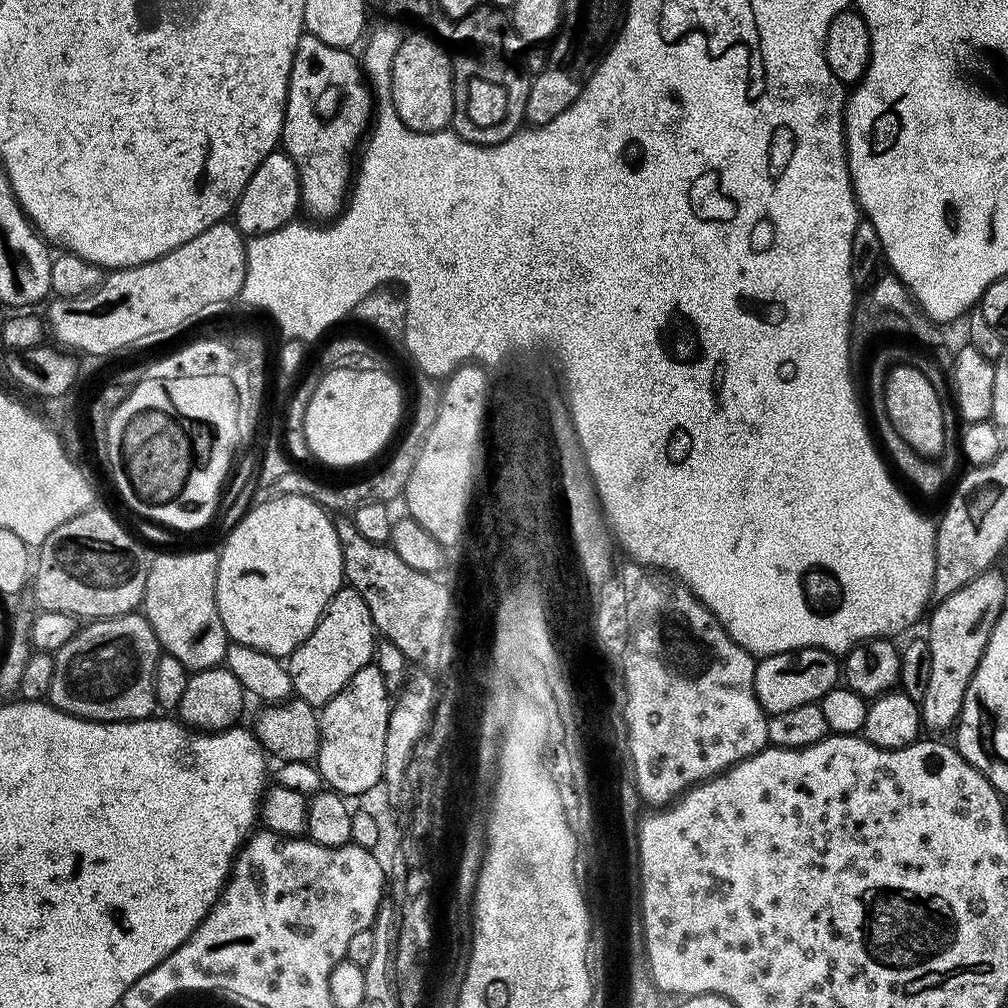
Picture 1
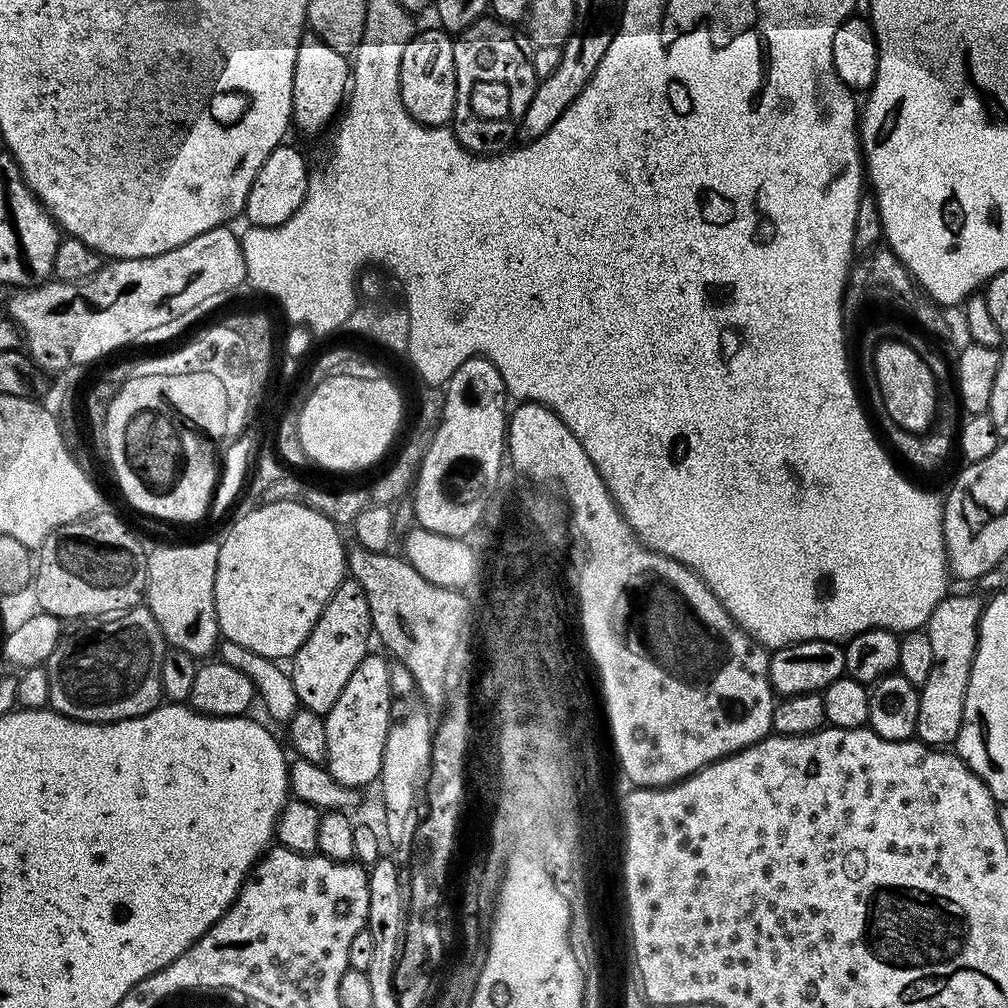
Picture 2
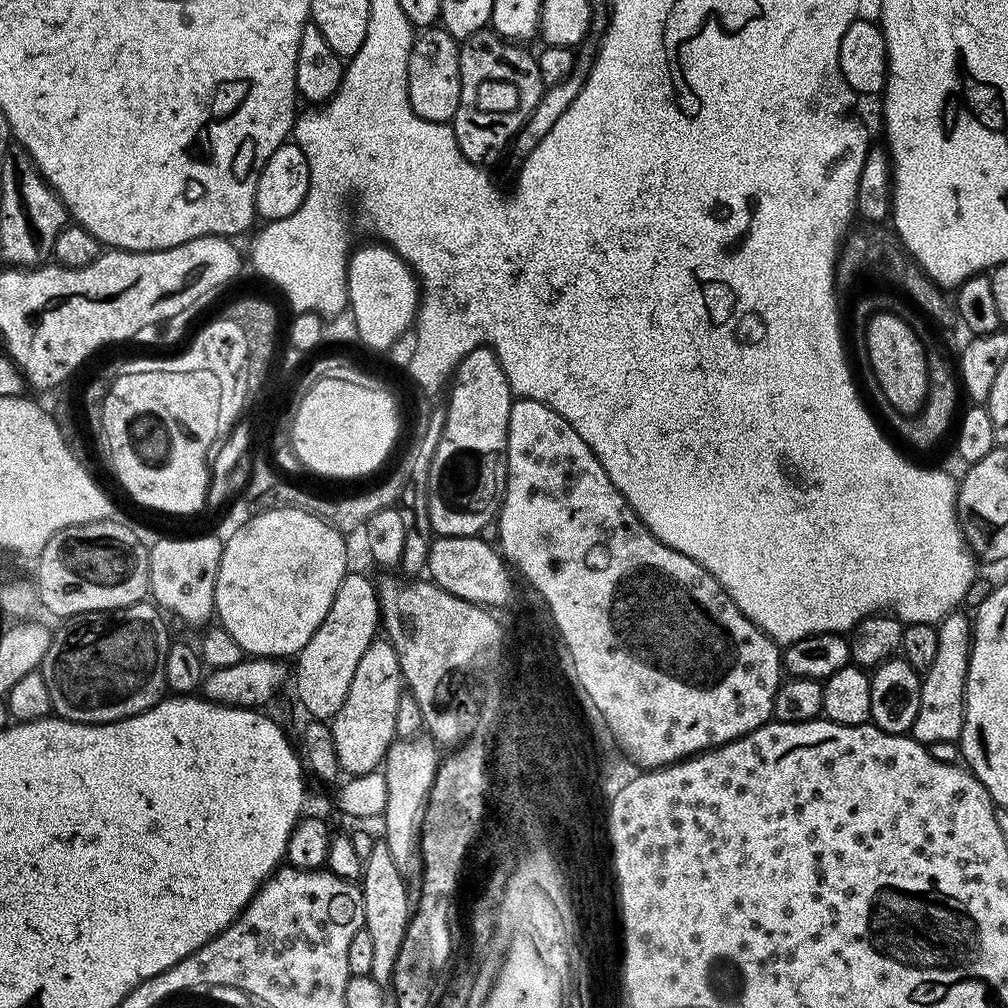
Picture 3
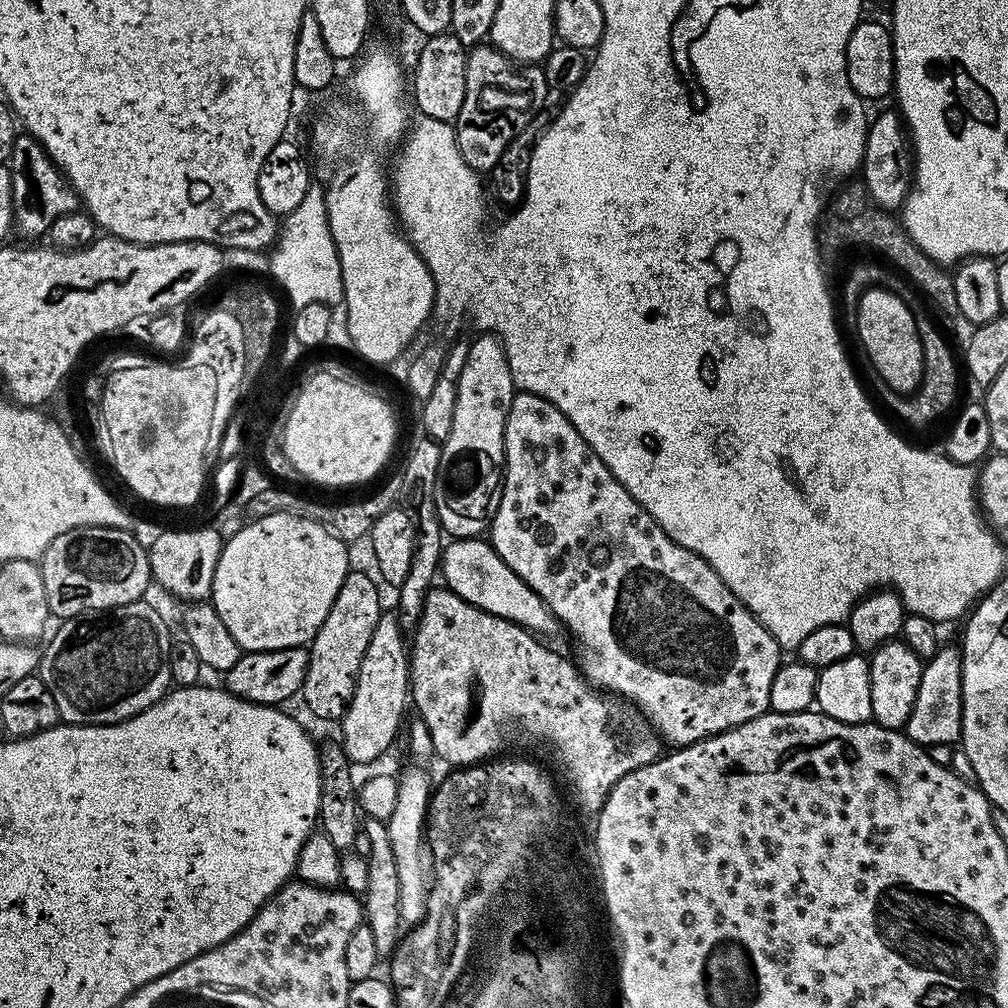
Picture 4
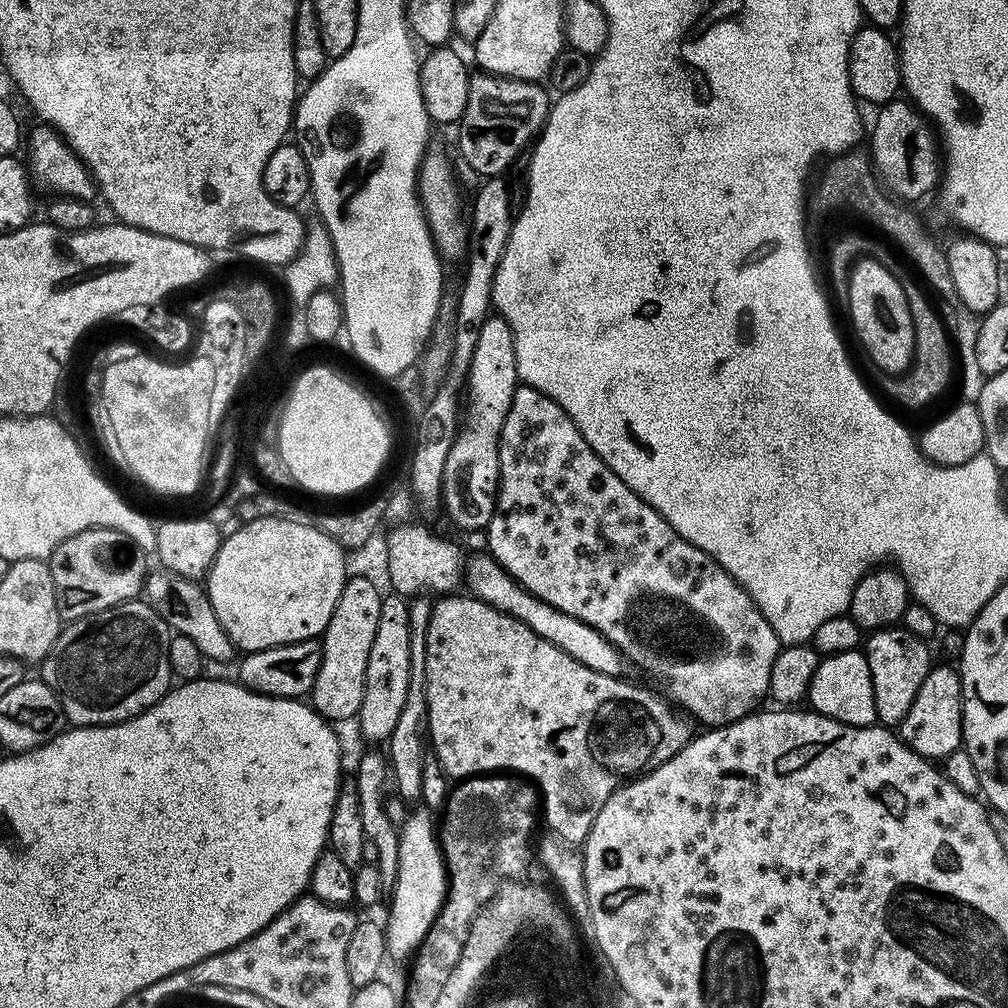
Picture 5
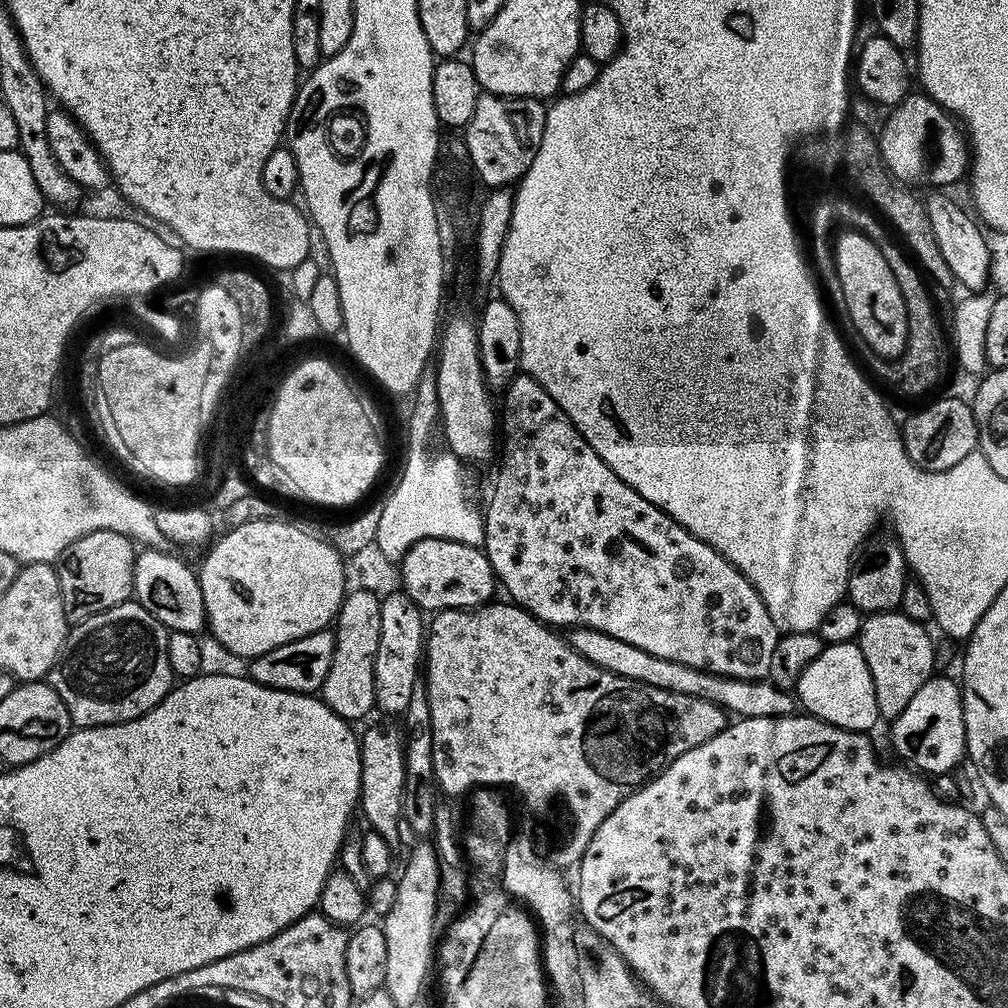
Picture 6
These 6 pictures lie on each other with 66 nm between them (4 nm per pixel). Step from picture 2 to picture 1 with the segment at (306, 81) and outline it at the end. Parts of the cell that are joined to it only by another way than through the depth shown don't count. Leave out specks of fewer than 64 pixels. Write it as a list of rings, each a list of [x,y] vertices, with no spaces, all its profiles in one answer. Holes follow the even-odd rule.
[[[305,34],[300,37],[296,47],[288,79],[282,148],[295,162],[300,175],[300,203],[303,211],[308,211],[312,215],[309,217],[320,222],[331,221],[345,207],[350,177],[354,172],[354,153],[365,139],[374,116],[374,93],[366,83],[361,61],[357,57],[355,60],[352,55],[347,48],[326,46],[326,42]]]

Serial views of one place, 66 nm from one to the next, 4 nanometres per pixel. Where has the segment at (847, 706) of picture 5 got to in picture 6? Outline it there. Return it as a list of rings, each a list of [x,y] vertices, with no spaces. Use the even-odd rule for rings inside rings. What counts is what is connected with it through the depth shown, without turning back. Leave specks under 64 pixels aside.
[[[859,643],[830,644],[802,670],[794,689],[799,707],[807,715],[816,716],[848,732],[871,733],[875,724],[881,723],[878,702],[874,698],[874,678],[866,658],[862,658]]]

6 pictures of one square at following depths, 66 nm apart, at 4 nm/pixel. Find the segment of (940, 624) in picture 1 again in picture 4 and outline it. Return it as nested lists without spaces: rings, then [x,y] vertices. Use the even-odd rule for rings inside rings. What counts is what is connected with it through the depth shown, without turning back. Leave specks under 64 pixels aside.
[[[942,646],[924,664],[922,678],[918,682],[918,698],[914,702],[914,710],[910,710],[910,718],[906,725],[906,734],[918,745],[952,744],[961,739],[962,730],[962,652],[959,647]]]

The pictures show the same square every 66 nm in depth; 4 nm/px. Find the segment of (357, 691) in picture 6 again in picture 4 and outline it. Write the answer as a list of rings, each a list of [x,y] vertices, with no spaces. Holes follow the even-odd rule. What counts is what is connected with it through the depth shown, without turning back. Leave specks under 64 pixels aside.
[[[348,571],[342,582],[342,590],[338,590],[338,598],[334,598],[334,606],[330,606],[330,614],[326,614],[326,622],[322,622],[318,634],[308,648],[308,669],[302,697],[304,696],[305,706],[320,720],[343,720],[350,700],[354,698],[358,666],[362,666],[362,654],[366,654],[366,646],[370,646],[370,638],[374,638],[374,626],[378,626],[378,618],[382,614],[379,587],[381,588],[381,585],[373,577]]]

